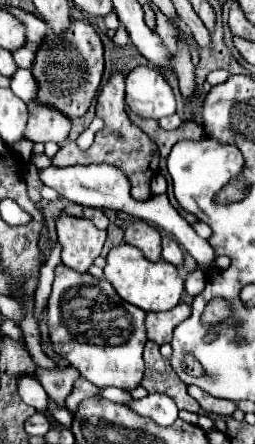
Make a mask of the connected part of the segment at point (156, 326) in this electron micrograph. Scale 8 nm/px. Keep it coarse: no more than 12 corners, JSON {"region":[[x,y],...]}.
{"region":[[179,303],[171,311],[147,313],[147,339],[171,343],[173,329],[191,315]]}

